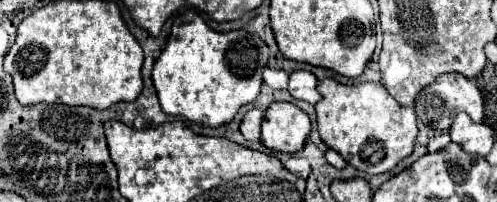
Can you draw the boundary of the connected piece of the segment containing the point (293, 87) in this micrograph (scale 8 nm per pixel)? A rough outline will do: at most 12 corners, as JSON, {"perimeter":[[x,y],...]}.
{"perimeter":[[308,70],[290,74],[288,92],[296,100],[316,104],[316,76]]}

